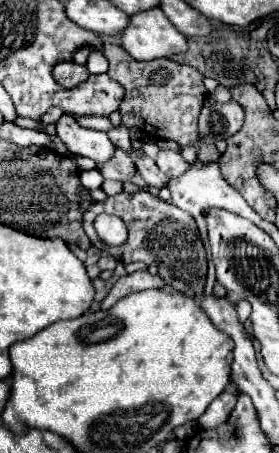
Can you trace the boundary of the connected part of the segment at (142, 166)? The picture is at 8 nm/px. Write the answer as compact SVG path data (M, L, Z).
M139 139L131 140L132 147L134 149L133 160L136 166L136 171L145 178L145 182L157 190L165 188L167 186L167 180L171 180L169 176L163 176L163 172L159 172L159 168L155 164L154 160L144 156L141 153L143 142Z

